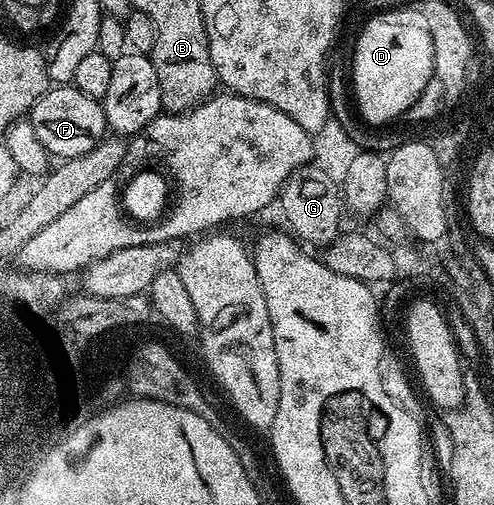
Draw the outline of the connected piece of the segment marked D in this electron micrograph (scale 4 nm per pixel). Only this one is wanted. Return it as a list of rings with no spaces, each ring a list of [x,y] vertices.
[[[370,23],[362,27],[360,40],[356,43],[356,60],[352,63],[352,83],[356,86],[356,103],[364,122],[373,125],[392,123],[399,120],[403,111],[408,111],[420,99],[420,94],[433,82],[436,67],[434,43],[430,37],[422,37],[422,32],[402,29],[400,25]]]

